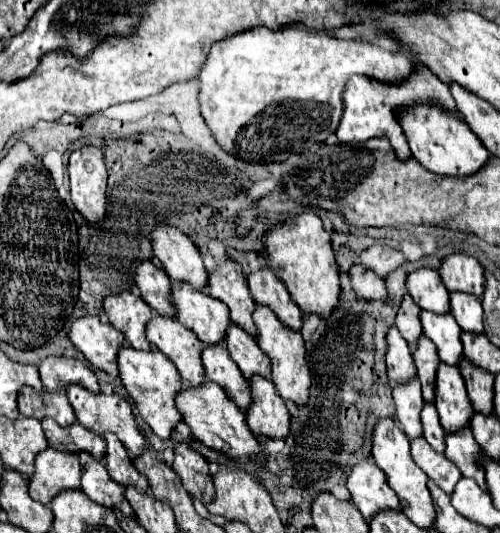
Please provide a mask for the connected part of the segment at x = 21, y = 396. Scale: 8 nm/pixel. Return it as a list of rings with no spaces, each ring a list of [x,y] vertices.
[[[24,385],[18,393],[18,409],[26,417],[52,417],[62,427],[68,427],[76,421],[74,409],[66,399],[64,391],[48,393],[48,391],[36,391],[28,385]]]

